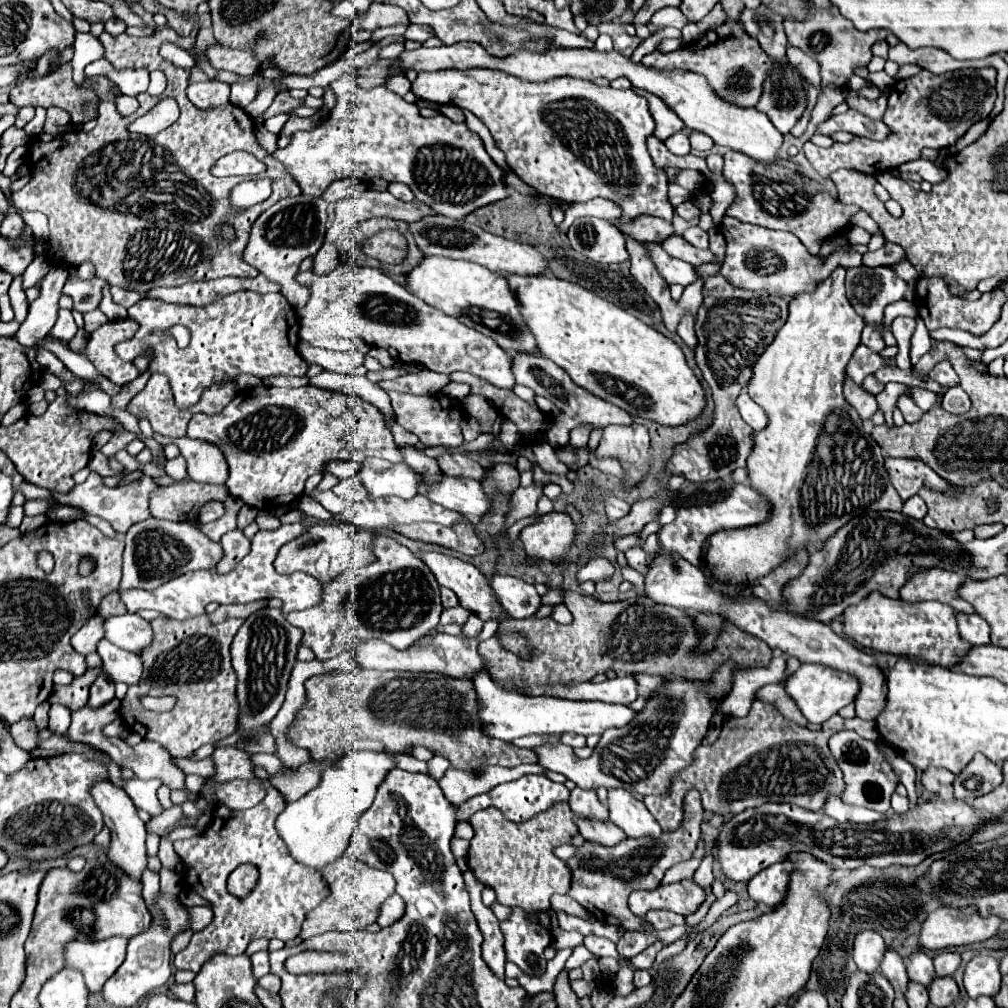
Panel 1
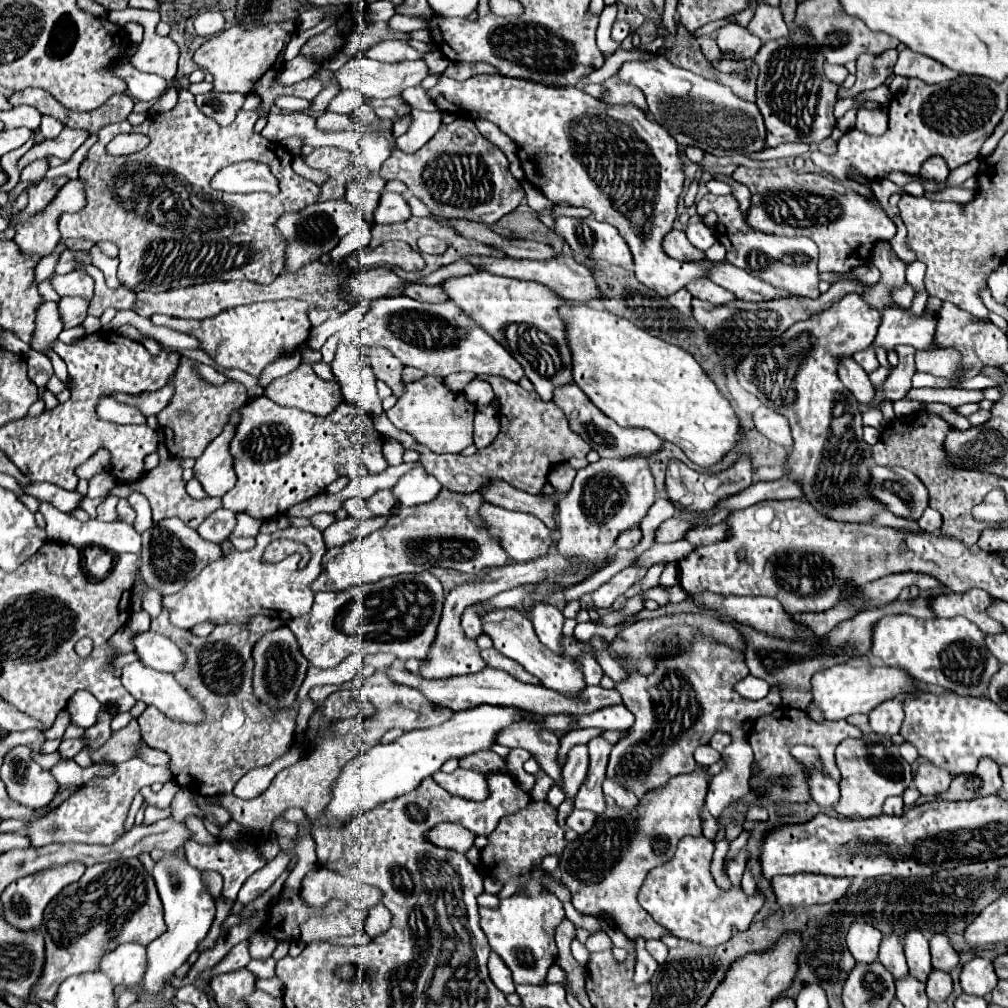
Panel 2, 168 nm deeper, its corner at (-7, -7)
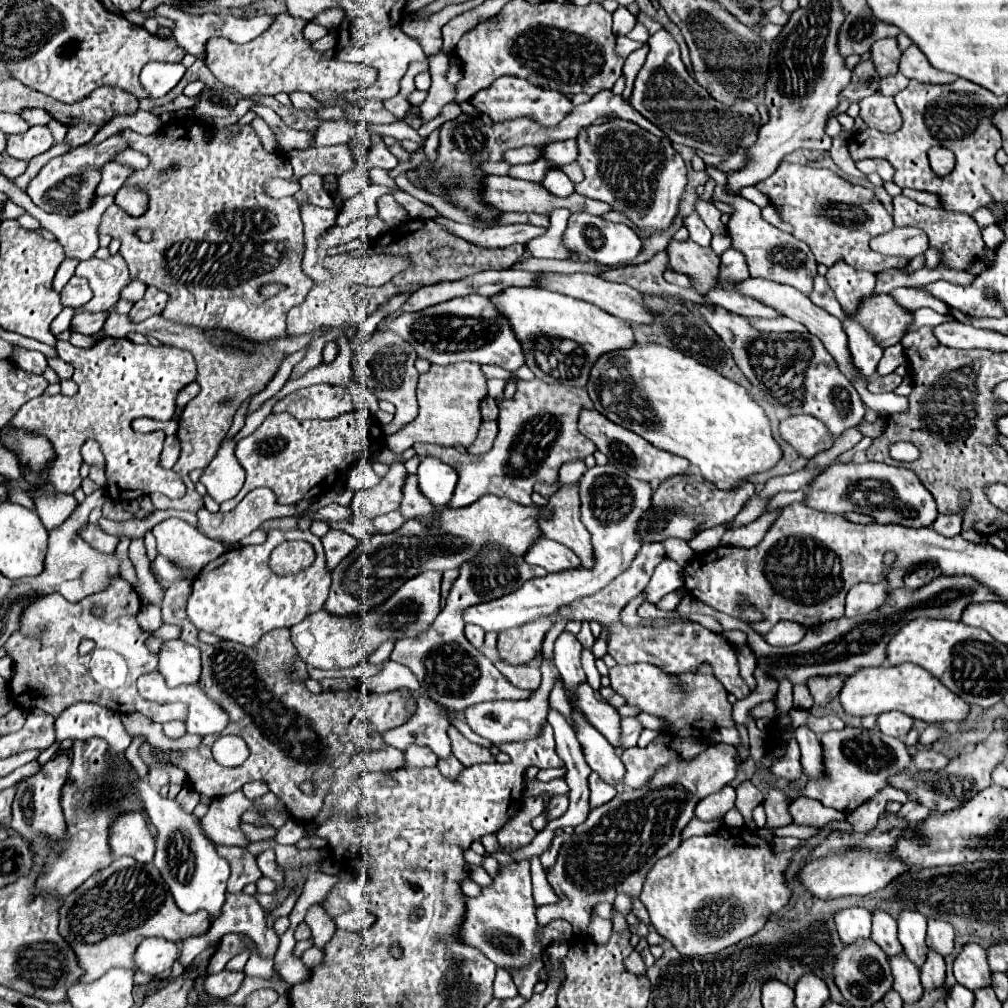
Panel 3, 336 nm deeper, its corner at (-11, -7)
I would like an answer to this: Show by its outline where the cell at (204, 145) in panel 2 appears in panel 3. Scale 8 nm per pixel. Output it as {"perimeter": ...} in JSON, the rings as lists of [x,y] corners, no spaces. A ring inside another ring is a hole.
{"perimeter":[[[185,122],[175,124],[175,130],[185,128],[185,136],[173,138],[169,134],[169,124],[163,126],[157,134],[141,136],[129,128],[121,130],[121,138],[129,140],[129,148],[145,154],[149,158],[149,166],[143,170],[135,170],[123,188],[141,188],[149,198],[149,208],[143,216],[135,218],[127,214],[117,204],[111,204],[99,224],[99,234],[109,234],[111,238],[121,240],[121,254],[129,266],[131,280],[141,280],[147,286],[157,286],[159,290],[169,294],[169,304],[163,310],[163,318],[195,328],[221,328],[235,334],[241,334],[247,340],[267,342],[279,338],[287,332],[287,312],[301,304],[309,290],[313,288],[313,280],[303,272],[301,260],[305,252],[303,242],[303,222],[301,222],[301,206],[303,204],[319,204],[333,206],[333,198],[327,190],[323,190],[323,182],[319,174],[307,174],[299,178],[299,192],[287,198],[271,198],[265,194],[263,184],[271,178],[293,178],[293,168],[283,152],[267,152],[253,132],[251,126],[243,126],[237,134],[223,138],[223,126],[207,126],[203,122]],[[149,228],[153,238],[149,242],[139,240],[137,230]],[[265,282],[281,282],[285,290],[273,296],[271,300],[263,300],[257,294],[257,288]]]}

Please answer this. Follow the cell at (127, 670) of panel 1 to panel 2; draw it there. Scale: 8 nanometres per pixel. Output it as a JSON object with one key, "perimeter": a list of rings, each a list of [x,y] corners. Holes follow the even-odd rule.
{"perimeter":[[[133,662],[129,666],[123,668],[121,674],[123,686],[141,702],[149,704],[149,706],[157,706],[167,718],[175,720],[175,722],[183,722],[183,724],[201,724],[205,720],[205,712],[201,708],[201,704],[173,678],[173,674],[161,674],[157,670],[149,670],[145,664],[141,662]]]}

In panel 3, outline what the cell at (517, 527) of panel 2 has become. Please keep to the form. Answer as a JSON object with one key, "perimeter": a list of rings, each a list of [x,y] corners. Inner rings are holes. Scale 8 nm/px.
{"perimeter":[[[545,536],[537,538],[533,542],[533,546],[529,546],[529,550],[523,558],[527,564],[541,566],[547,572],[559,572],[559,570],[567,570],[567,568],[581,564],[581,560],[577,558],[577,554],[573,550],[569,550],[567,546],[563,546],[555,540],[549,540]]]}

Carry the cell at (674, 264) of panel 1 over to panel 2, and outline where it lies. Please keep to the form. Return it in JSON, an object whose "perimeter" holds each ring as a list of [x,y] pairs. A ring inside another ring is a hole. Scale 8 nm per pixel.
{"perimeter":[[[697,280],[697,282],[689,282],[689,288],[687,288],[695,298],[699,298],[699,300],[707,300],[707,302],[711,302],[711,304],[715,304],[715,306],[723,306],[723,304],[729,304],[731,300],[735,300],[735,294],[731,294],[731,292],[727,292],[725,288],[721,288],[721,286],[717,286],[715,282],[711,282],[711,280]]]}

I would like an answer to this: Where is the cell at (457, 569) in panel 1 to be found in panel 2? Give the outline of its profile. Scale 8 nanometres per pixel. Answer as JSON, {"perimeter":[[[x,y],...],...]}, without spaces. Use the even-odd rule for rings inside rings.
{"perimeter":[[[505,608],[505,610],[489,612],[489,614],[483,616],[483,628],[485,628],[485,634],[491,636],[495,648],[501,654],[505,654],[507,658],[519,662],[527,672],[531,672],[533,676],[537,676],[545,688],[561,692],[561,694],[565,694],[569,698],[577,698],[577,694],[581,694],[583,688],[587,686],[579,664],[573,662],[573,660],[569,660],[569,658],[557,656],[551,650],[545,650],[545,646],[541,646],[541,640],[537,638],[537,634],[533,630],[533,624],[519,610]]]}

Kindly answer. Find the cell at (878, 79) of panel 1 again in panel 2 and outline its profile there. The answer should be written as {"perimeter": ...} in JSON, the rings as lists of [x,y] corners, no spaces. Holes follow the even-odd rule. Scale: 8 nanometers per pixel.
{"perimeter":[[[885,50],[879,56],[869,56],[869,54],[859,56],[857,58],[857,82],[851,88],[853,96],[863,90],[871,90],[871,88],[885,84],[885,80],[893,76],[895,62],[897,62],[897,50]]]}

